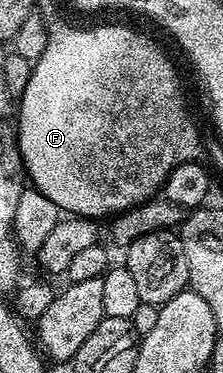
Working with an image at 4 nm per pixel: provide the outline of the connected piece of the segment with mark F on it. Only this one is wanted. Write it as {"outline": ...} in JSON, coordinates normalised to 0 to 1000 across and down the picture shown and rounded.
{"outline":[[[260,75],[260,86],[215,91],[215,123],[175,161],[148,164],[135,185],[135,217],[90,263],[76,292],[72,351],[81,389],[99,405],[99,432],[117,437],[117,469],[130,491],[215,528],[283,571],[327,574],[350,584],[507,584],[538,568],[570,568],[650,536],[695,534],[744,491],[753,466],[789,456],[789,445],[857,437],[852,378],[879,370],[879,354],[834,322],[834,300],[816,300],[816,268],[798,268],[798,225],[780,225],[780,193],[762,193],[762,172],[637,107],[637,97],[601,97],[601,86],[547,86],[547,75],[457,75],[457,86],[296,86],[296,75]]]}

